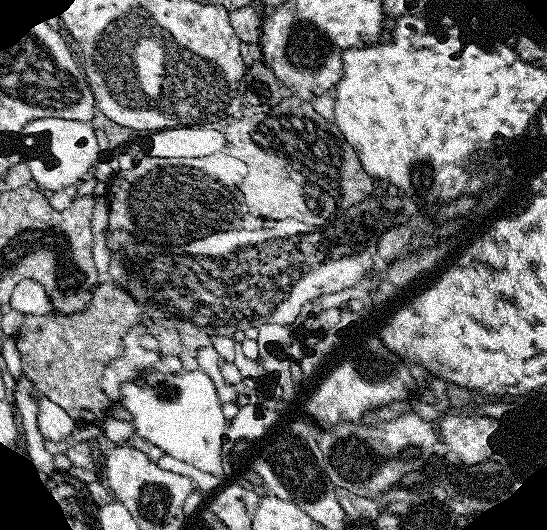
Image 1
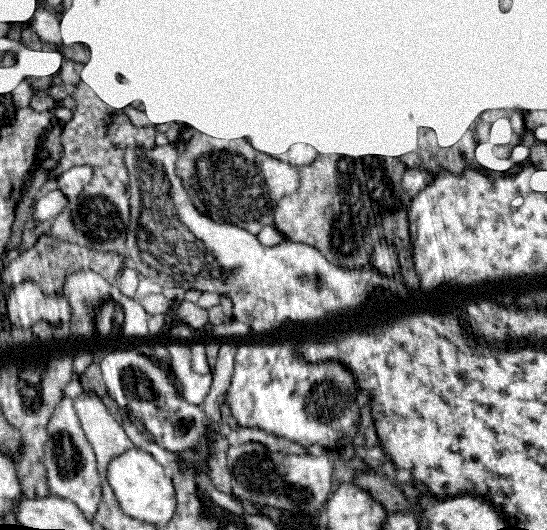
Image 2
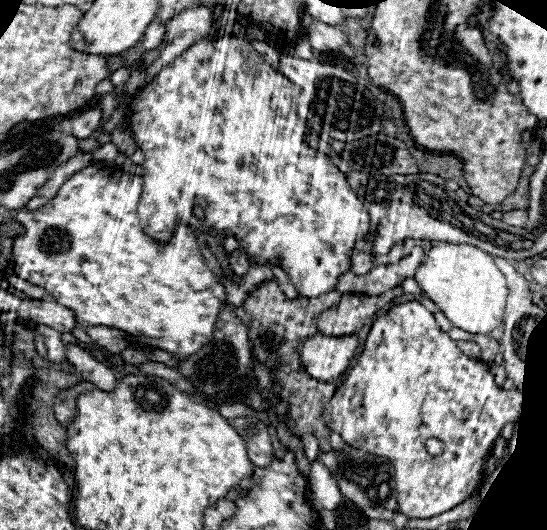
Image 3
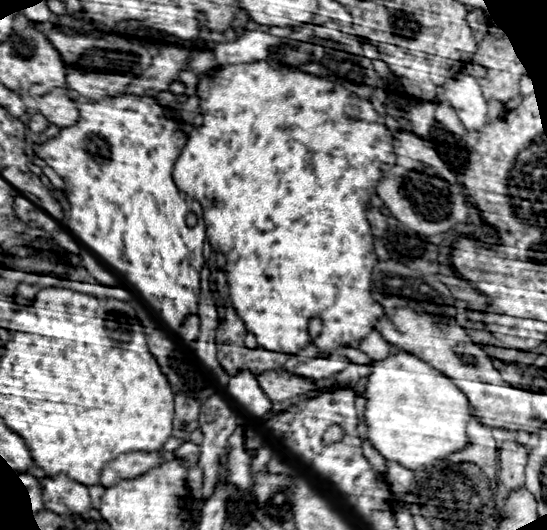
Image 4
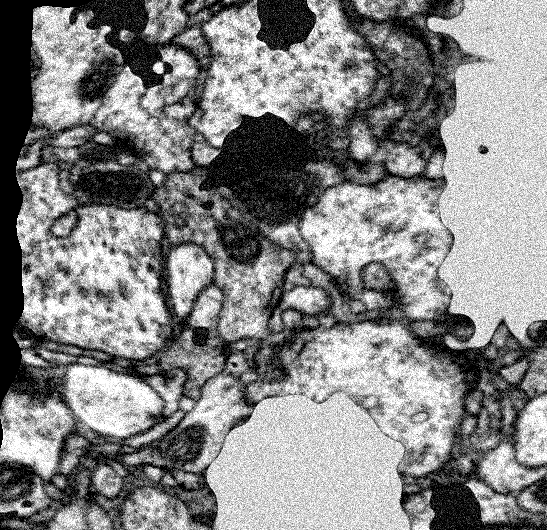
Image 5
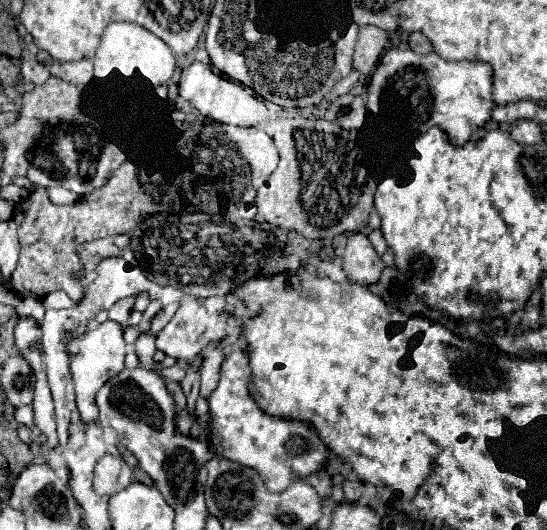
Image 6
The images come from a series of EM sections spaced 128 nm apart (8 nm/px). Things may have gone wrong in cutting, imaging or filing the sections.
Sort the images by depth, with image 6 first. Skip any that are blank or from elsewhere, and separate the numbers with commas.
6, 1, 2, 5, 3, 4

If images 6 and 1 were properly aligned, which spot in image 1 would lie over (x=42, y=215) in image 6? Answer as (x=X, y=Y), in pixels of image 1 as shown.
(x=40, y=328)

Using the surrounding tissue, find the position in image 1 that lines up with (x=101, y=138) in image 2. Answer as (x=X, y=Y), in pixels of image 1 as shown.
(x=40, y=229)

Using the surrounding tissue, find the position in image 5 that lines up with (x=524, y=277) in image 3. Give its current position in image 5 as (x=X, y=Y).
(x=66, y=435)

